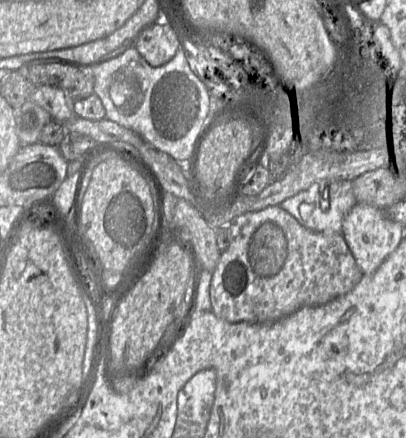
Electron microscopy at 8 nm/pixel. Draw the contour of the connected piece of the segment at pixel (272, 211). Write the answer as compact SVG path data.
M279 205L239 215L228 228L229 246L212 272L210 301L211 311L229 323L268 324L303 307L325 305L350 292L364 275L341 232L310 230Z

